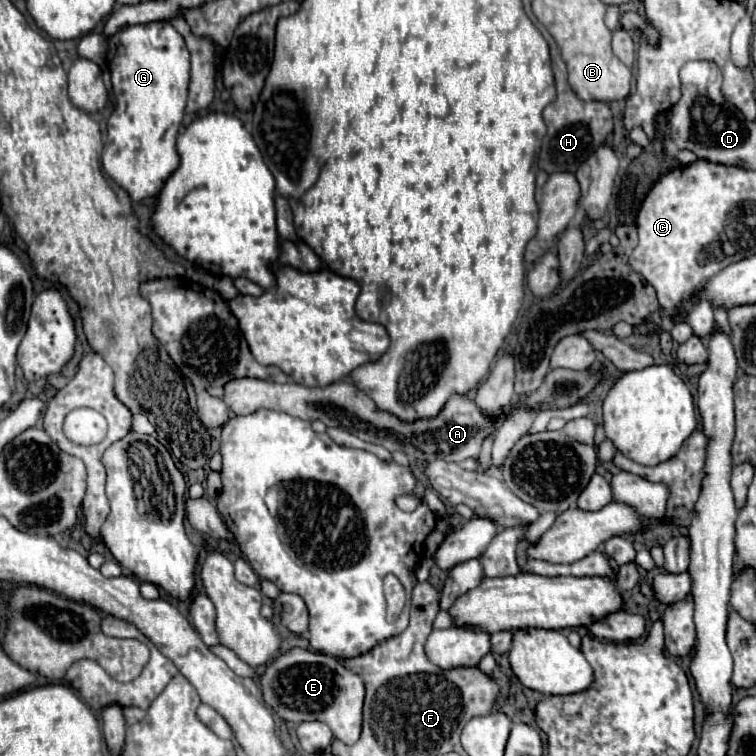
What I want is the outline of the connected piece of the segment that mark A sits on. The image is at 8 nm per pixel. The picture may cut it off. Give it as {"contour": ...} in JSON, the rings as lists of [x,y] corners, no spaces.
{"contour":[[[235,379],[225,385],[225,397],[223,401],[229,405],[229,409],[235,415],[249,415],[261,407],[283,411],[293,417],[315,421],[321,419],[327,427],[341,427],[357,437],[361,437],[367,443],[381,445],[387,451],[401,451],[413,459],[421,461],[455,461],[461,463],[469,457],[477,457],[481,451],[481,445],[485,437],[493,435],[497,427],[509,417],[503,413],[501,417],[485,417],[475,405],[475,399],[465,397],[449,397],[445,403],[445,409],[433,421],[401,421],[399,417],[393,417],[391,413],[385,413],[383,409],[377,409],[375,401],[365,395],[357,385],[349,383],[347,379],[341,379],[337,383],[327,385],[325,389],[309,389],[297,383],[273,383],[263,379]]]}

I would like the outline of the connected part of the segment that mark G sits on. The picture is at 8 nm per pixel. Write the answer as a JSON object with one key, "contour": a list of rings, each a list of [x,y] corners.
{"contour":[[[167,21],[131,25],[109,37],[109,69],[117,107],[109,117],[103,169],[133,201],[153,205],[163,183],[179,167],[175,139],[183,121],[189,85],[189,51]]]}

